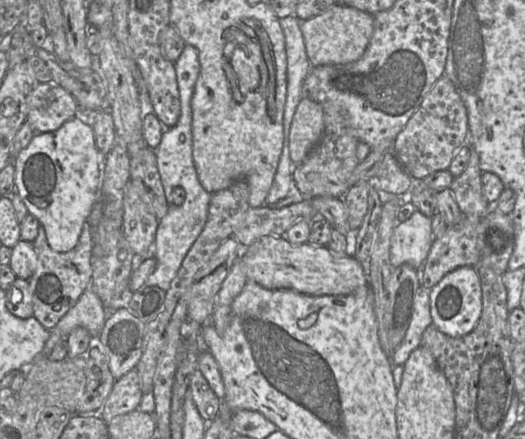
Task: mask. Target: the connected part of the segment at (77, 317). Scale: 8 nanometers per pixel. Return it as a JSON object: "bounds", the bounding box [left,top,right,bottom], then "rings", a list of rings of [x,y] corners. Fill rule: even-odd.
{"bounds":[43,289,108,355],"rings":[[[86,289],[76,304],[50,330],[43,354],[49,355],[60,341],[67,340],[67,336],[76,327],[86,328],[92,339],[97,339],[105,324],[108,312],[94,290]]]}

